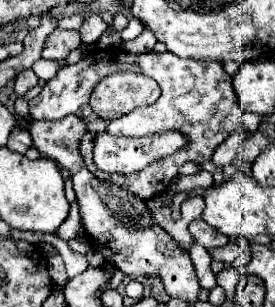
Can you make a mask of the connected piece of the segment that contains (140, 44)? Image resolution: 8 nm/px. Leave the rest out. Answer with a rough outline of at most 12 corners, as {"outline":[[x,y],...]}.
{"outline":[[146,28],[134,42],[124,42],[126,52],[150,52],[156,44],[154,32]]}

